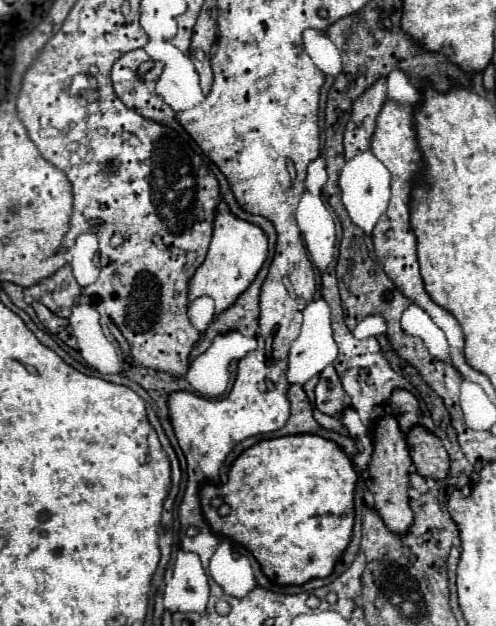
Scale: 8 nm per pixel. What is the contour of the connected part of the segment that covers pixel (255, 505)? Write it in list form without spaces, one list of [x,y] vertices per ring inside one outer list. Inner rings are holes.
[[[312,433],[264,439],[234,461],[226,485],[206,483],[202,487],[202,513],[214,533],[224,533],[232,541],[248,547],[270,579],[280,581],[280,585],[302,585],[314,577],[328,577],[348,547],[354,527],[356,481],[358,475],[350,457],[330,439]],[[224,503],[230,505],[230,515],[218,513]]]

